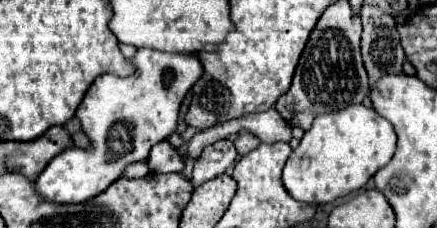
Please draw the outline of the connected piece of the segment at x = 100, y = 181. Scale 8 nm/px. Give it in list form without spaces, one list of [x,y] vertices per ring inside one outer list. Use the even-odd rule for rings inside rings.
[[[137,48],[131,64],[135,66],[131,76],[99,76],[87,90],[77,110],[77,118],[81,120],[83,132],[93,138],[93,148],[63,150],[47,164],[47,168],[33,182],[35,192],[45,202],[79,204],[91,200],[107,190],[109,184],[121,176],[127,164],[147,160],[151,146],[175,132],[179,106],[189,88],[203,74],[199,58],[195,58],[195,54]],[[119,122],[127,122],[129,126],[115,128]]]

